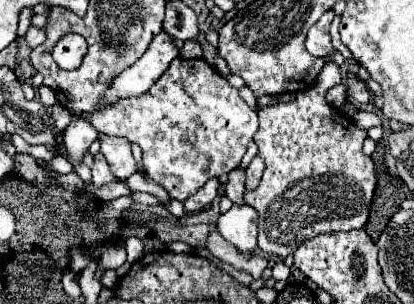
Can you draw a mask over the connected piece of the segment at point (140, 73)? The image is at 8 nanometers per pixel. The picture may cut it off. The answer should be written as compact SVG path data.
M164 29L152 39L148 51L124 73L120 73L112 87L106 91L104 103L114 103L118 97L134 97L152 87L152 83L168 69L170 61L178 57L178 47L174 45L174 37Z

